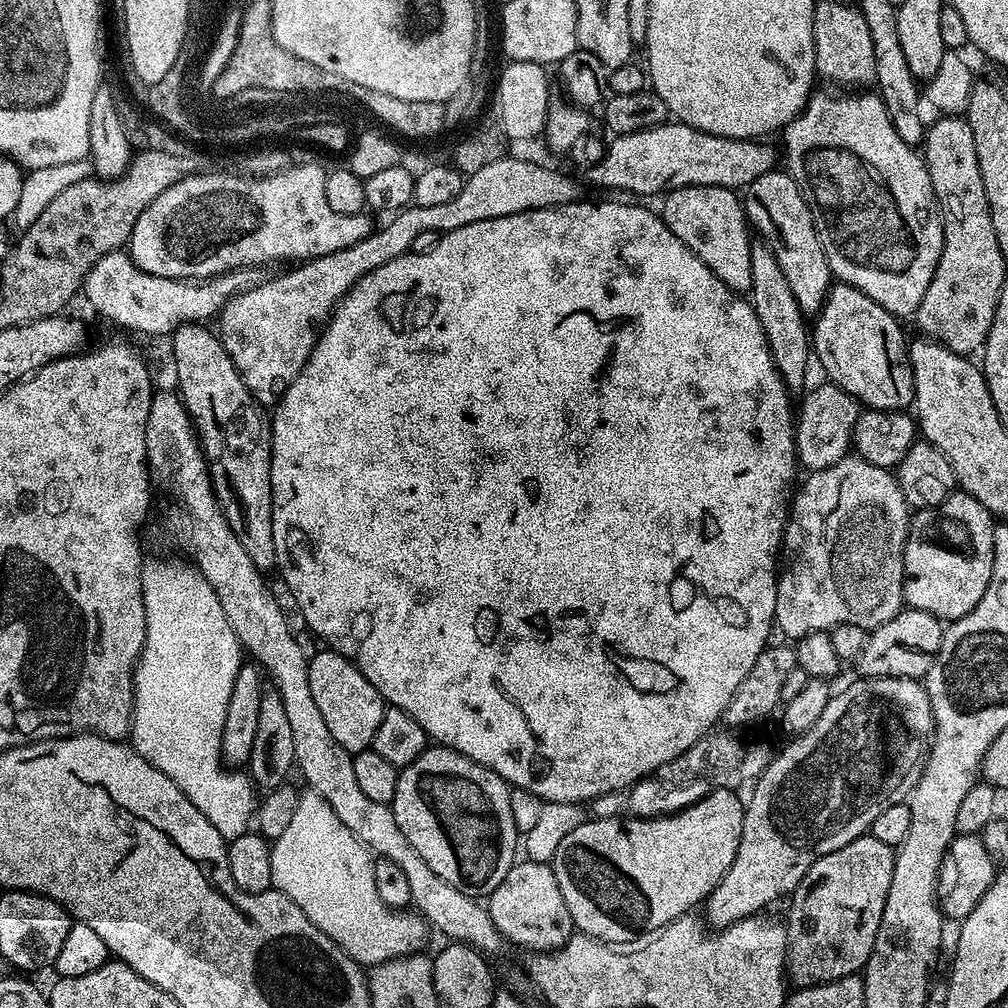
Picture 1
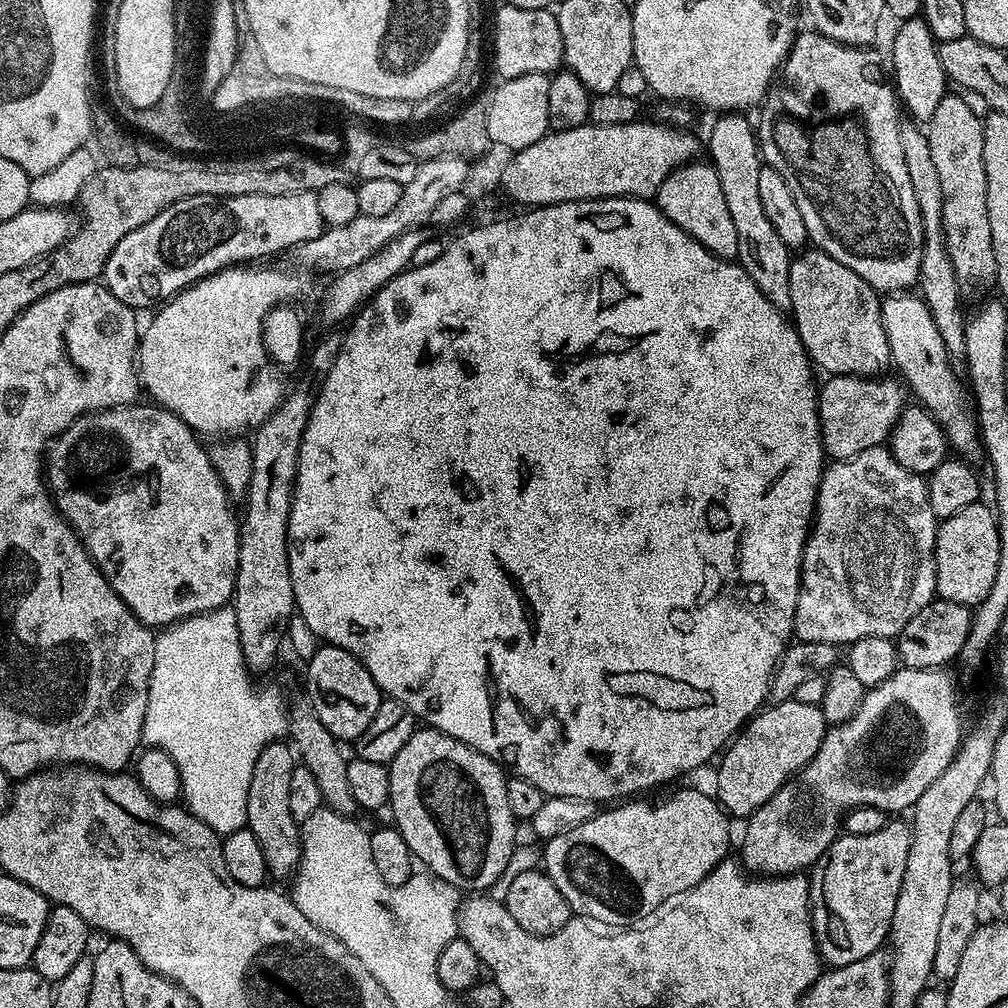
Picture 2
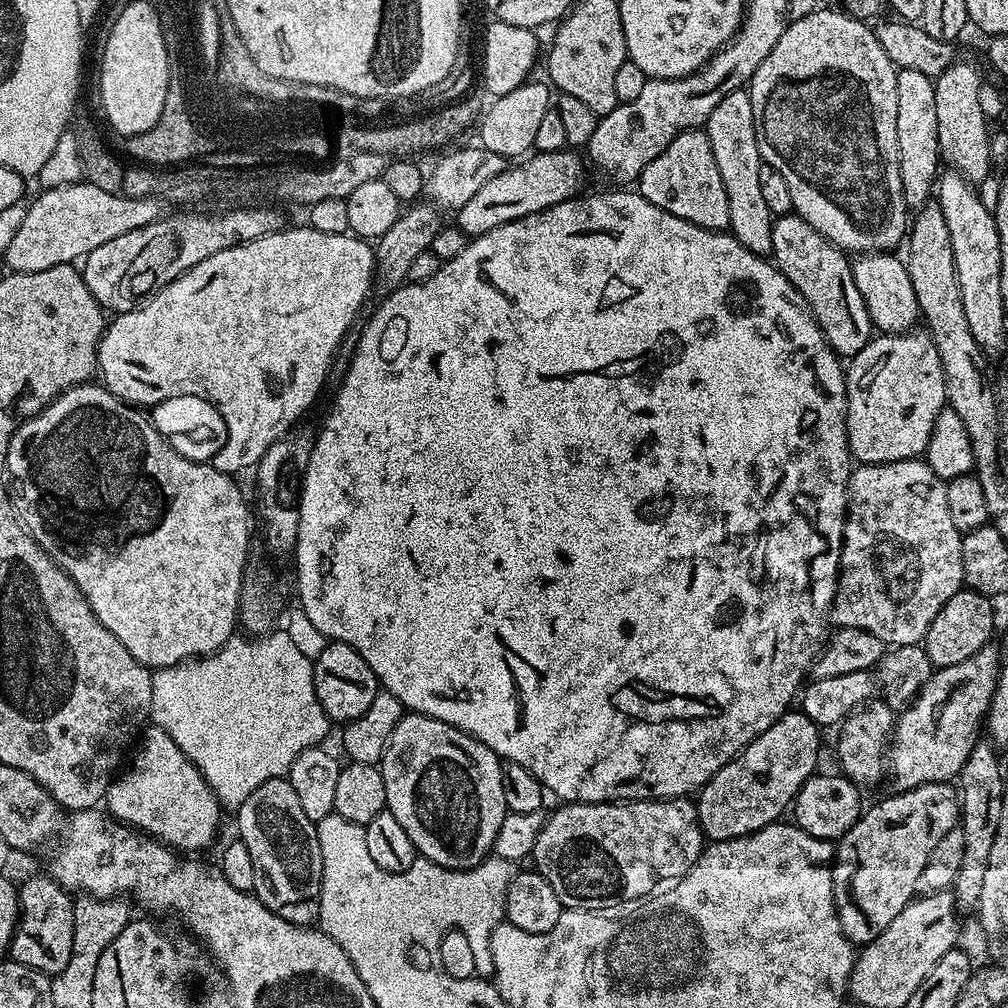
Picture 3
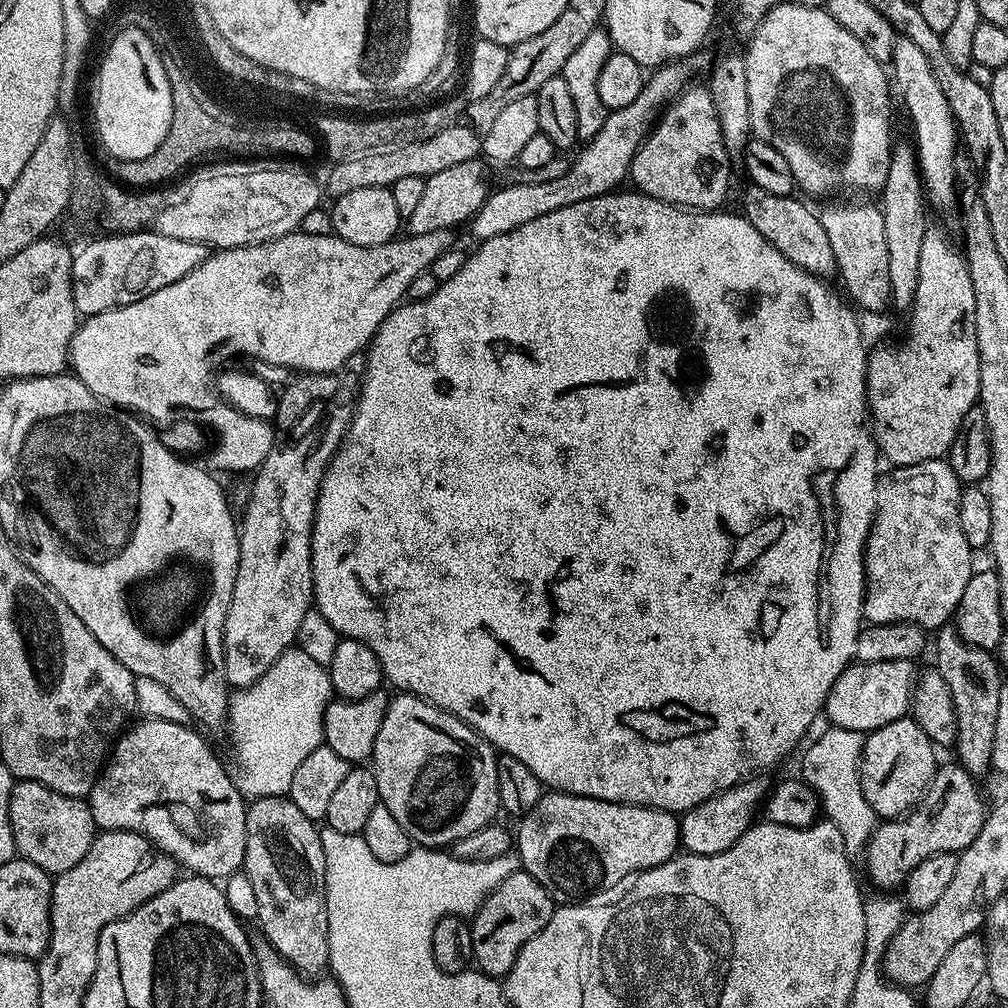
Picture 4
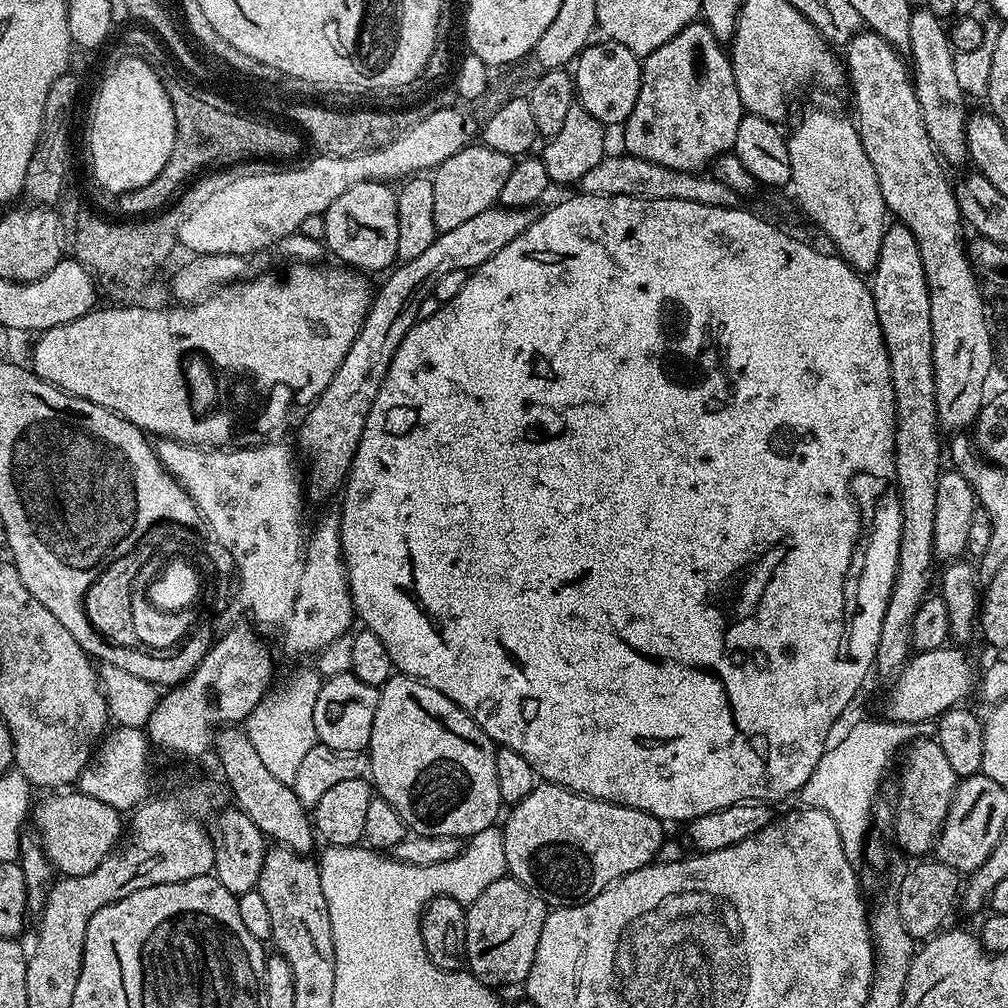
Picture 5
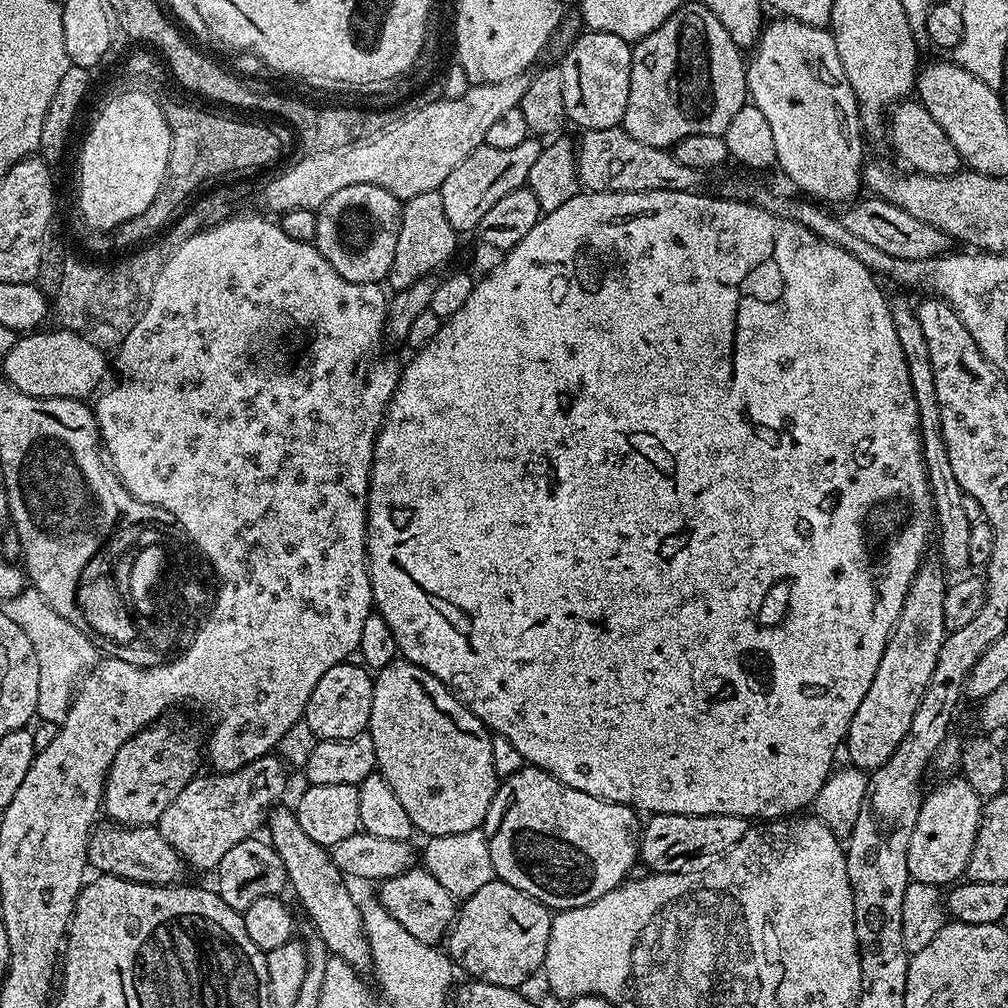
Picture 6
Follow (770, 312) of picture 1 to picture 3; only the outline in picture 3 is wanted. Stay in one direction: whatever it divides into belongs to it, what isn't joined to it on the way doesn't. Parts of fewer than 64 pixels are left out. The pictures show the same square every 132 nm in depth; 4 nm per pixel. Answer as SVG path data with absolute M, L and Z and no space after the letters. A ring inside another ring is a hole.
M747 91L726 94L726 98L714 106L706 131L710 150L714 150L714 162L718 162L718 174L722 174L722 186L726 186L726 198L730 202L730 235L756 256L767 257L772 250L774 217L770 206L766 206L766 198L762 198L762 161L754 126L754 106Z

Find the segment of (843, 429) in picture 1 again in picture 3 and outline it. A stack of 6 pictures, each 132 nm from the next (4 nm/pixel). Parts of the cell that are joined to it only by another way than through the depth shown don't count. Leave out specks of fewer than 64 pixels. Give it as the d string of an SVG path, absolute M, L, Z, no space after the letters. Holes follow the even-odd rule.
M918 331L873 335L868 344L862 346L856 356L851 357L844 381L848 391L846 434L853 461L860 464L893 464L903 460L915 460L927 453L934 422L946 406L948 395L942 358L938 358L938 350L927 331Z

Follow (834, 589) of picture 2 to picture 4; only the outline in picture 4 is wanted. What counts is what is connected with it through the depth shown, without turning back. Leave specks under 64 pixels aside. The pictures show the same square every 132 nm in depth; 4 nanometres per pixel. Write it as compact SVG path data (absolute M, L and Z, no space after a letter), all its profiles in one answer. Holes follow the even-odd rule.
M947 459L927 460L917 464L905 464L893 467L879 477L876 482L876 514L872 517L872 529L868 532L868 541L864 544L864 620L868 624L893 624L894 622L910 622L925 630L937 630L947 625L955 617L956 608L962 598L962 590L966 590L966 582L970 582L974 565L972 565L973 548L966 542L962 534L962 526L958 526L958 502L962 485L954 474Z

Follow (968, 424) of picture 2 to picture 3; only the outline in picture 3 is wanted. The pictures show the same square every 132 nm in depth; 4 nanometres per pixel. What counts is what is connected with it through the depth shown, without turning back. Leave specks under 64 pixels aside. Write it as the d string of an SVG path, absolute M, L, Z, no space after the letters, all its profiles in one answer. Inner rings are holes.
M869 252L860 254L852 260L854 282L858 282L858 291L862 294L862 302L866 302L866 310L870 314L873 325L881 333L895 334L913 329L921 319L918 298L914 294L914 286L910 282L907 263L896 254L886 252Z

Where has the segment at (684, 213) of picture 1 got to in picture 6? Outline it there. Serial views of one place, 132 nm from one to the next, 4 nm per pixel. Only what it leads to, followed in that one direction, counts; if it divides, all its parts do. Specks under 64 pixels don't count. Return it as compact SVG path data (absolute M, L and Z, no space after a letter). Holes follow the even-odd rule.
M685 2L679 10L670 14L670 18L666 18L666 22L662 22L662 26L658 26L658 30L646 34L646 38L635 41L632 49L632 65L630 66L630 98L626 98L626 114L622 127L626 134L630 134L630 138L638 138L638 142L642 142L646 146L671 149L672 145L682 138L690 138L690 134L718 134L723 136L726 126L730 126L734 114L738 114L740 107L749 103L749 100L745 53L732 41L730 34L726 34L726 26L722 26L722 22L718 22L718 18L714 18L714 14L705 4L702 2L696 2L696 4Z

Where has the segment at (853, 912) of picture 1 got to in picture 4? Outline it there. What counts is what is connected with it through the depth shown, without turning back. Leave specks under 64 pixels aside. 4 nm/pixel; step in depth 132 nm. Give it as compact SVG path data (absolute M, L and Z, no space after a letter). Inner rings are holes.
M956 762L941 763L936 777L924 791L924 797L906 816L877 823L862 853L864 868L880 890L896 890L904 879L926 858L939 852L959 854L964 851L984 825L986 807L974 777Z

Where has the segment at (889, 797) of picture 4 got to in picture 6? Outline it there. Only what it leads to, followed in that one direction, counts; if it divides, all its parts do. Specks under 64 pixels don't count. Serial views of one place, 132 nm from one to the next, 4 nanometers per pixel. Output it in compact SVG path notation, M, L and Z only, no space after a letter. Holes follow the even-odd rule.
M944 778L929 796L927 793L921 799L908 847L909 877L937 886L955 885L967 873L968 859L974 850L982 811L982 798L974 786L970 786L970 782L963 778L948 779L952 778Z

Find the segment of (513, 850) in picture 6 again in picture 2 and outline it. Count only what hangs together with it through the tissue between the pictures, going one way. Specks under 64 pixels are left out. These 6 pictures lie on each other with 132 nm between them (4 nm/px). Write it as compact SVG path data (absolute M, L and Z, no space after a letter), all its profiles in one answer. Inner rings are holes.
M687 786L681 788L681 792L674 793L669 800L653 808L648 804L632 804L636 802L620 802L605 807L608 809L605 812L604 809L597 811L590 822L582 822L582 826L574 826L574 830L558 834L558 838L543 845L543 871L548 873L554 886L558 886L573 913L606 922L613 928L627 928L651 917L657 909L667 905L673 896L698 886L698 882L709 876L714 866L726 859L729 855L730 816L715 795Z

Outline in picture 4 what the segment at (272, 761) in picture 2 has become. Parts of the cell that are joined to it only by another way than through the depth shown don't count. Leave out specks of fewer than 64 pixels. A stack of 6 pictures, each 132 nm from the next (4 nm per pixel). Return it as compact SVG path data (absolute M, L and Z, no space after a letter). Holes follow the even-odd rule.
M284 794L253 799L247 805L246 846L242 871L250 878L258 898L256 920L264 931L267 943L287 960L301 976L316 978L329 967L328 907L326 906L326 866L322 854L321 829Z

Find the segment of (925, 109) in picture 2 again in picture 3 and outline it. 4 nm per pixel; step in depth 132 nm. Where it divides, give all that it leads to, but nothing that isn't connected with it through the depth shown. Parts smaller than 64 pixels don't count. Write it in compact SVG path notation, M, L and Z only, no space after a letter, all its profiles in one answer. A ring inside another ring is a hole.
M913 68L897 71L898 82L898 170L902 170L902 190L909 209L915 210L929 203L942 157L938 146L938 109L934 107L933 77Z

